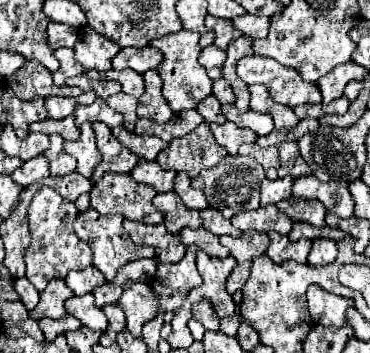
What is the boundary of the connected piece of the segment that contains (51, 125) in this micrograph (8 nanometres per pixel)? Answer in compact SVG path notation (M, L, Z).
M74 115L64 117L64 119L44 119L38 123L30 125L30 131L38 131L38 133L58 133L62 139L76 139L80 137L78 127L74 125Z

